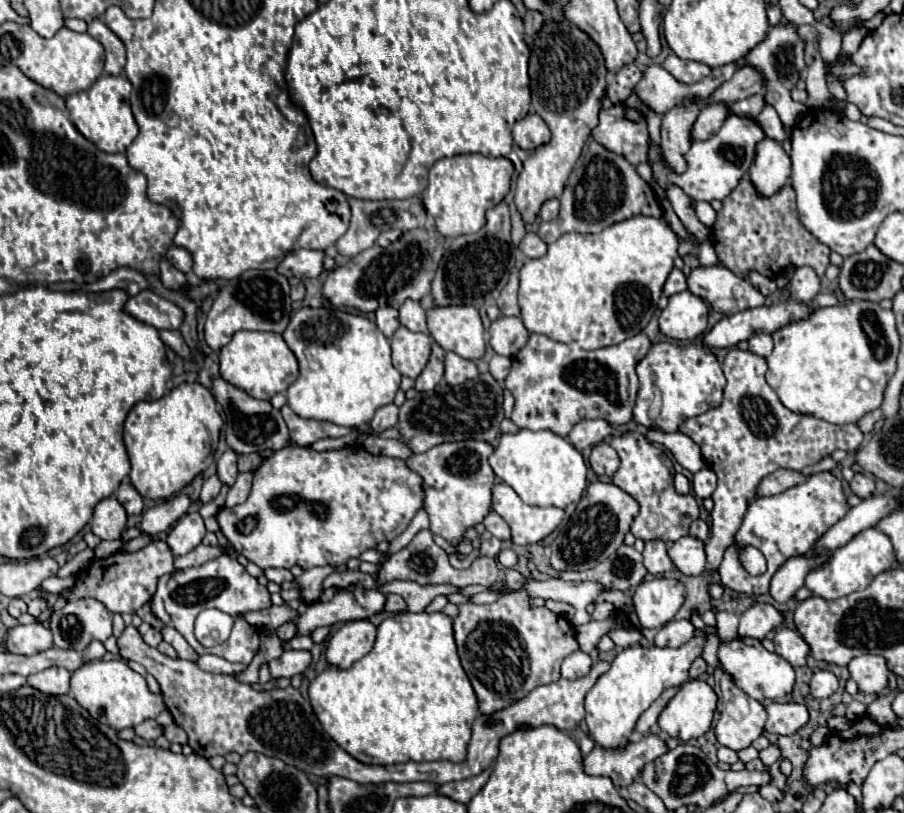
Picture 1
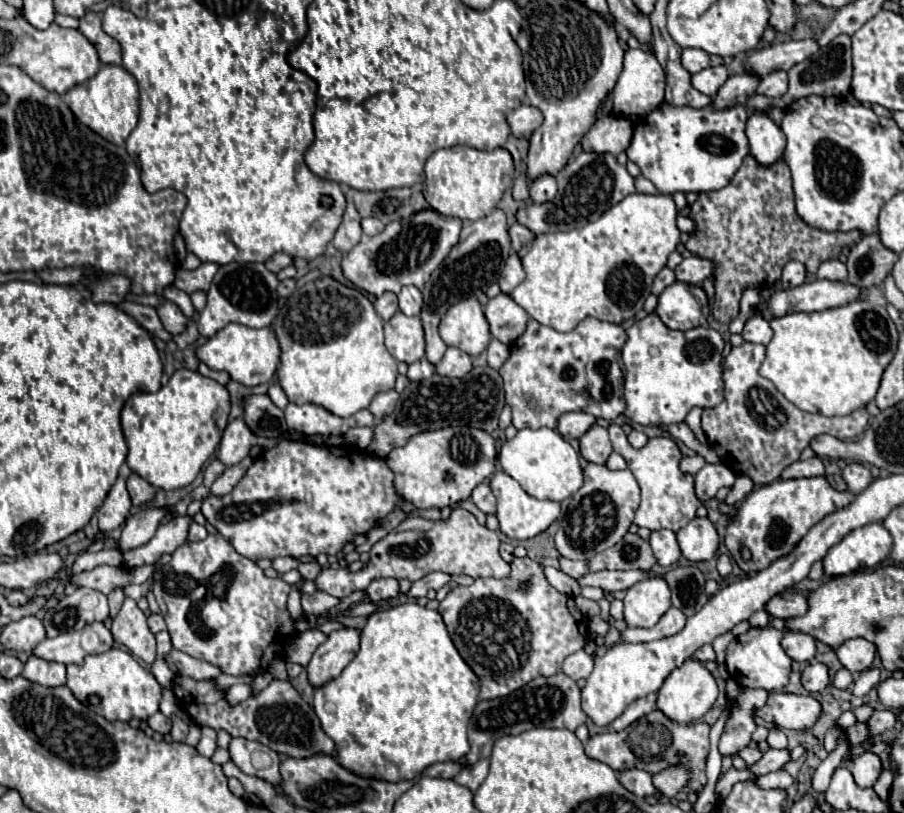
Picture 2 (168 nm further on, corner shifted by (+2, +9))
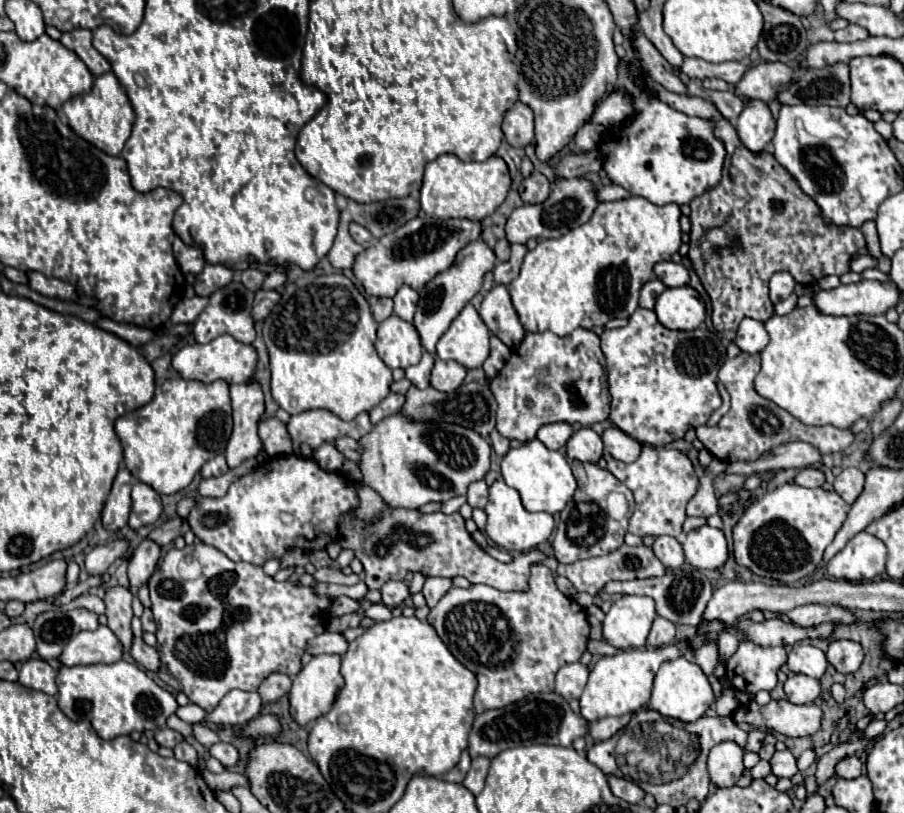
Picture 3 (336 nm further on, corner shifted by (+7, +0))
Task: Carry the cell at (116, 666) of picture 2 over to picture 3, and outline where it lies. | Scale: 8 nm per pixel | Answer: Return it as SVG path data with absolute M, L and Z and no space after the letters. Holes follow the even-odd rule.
M118 660L116 664L62 666L58 670L56 684L60 710L72 722L88 720L104 740L132 732L160 730L166 726L166 718L178 708L174 694L160 688L134 662L126 660Z

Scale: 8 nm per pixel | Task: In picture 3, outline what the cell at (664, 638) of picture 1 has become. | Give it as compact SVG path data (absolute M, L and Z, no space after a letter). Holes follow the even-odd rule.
M658 616L658 618L654 620L654 624L652 624L652 630L650 630L650 634L648 634L646 644L652 646L652 648L666 646L666 644L670 644L670 642L674 640L674 634L676 634L674 624L672 624L670 620Z

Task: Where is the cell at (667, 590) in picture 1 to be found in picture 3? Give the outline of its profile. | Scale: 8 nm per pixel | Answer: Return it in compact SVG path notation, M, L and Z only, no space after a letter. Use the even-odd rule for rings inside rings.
M622 596L612 604L602 622L602 636L614 648L642 648L656 618L654 600L648 596Z

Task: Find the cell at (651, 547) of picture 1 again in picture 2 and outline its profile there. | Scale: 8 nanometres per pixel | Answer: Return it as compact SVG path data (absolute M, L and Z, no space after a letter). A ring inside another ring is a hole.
M669 529L653 531L649 543L651 543L653 555L655 555L655 559L657 559L659 565L669 567L669 565L673 565L673 563L679 561L681 553L679 553L679 545L677 545L677 539L675 539L673 531L669 531Z

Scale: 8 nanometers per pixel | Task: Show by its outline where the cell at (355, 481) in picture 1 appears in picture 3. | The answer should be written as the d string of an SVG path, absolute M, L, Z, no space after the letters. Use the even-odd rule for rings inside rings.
M302 456L270 458L250 474L232 482L230 490L222 498L200 498L188 514L190 530L204 544L214 546L234 562L250 562L262 566L270 558L280 558L288 548L302 550L322 550L330 540L338 536L336 522L338 516L358 506L356 490L336 472L324 472L314 460ZM302 508L308 508L304 512Z

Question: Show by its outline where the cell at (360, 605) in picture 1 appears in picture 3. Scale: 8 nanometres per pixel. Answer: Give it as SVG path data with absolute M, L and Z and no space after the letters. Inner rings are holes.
M386 582L382 586L382 602L388 606L388 608L398 608L404 604L406 598L410 598L410 588L406 582Z

